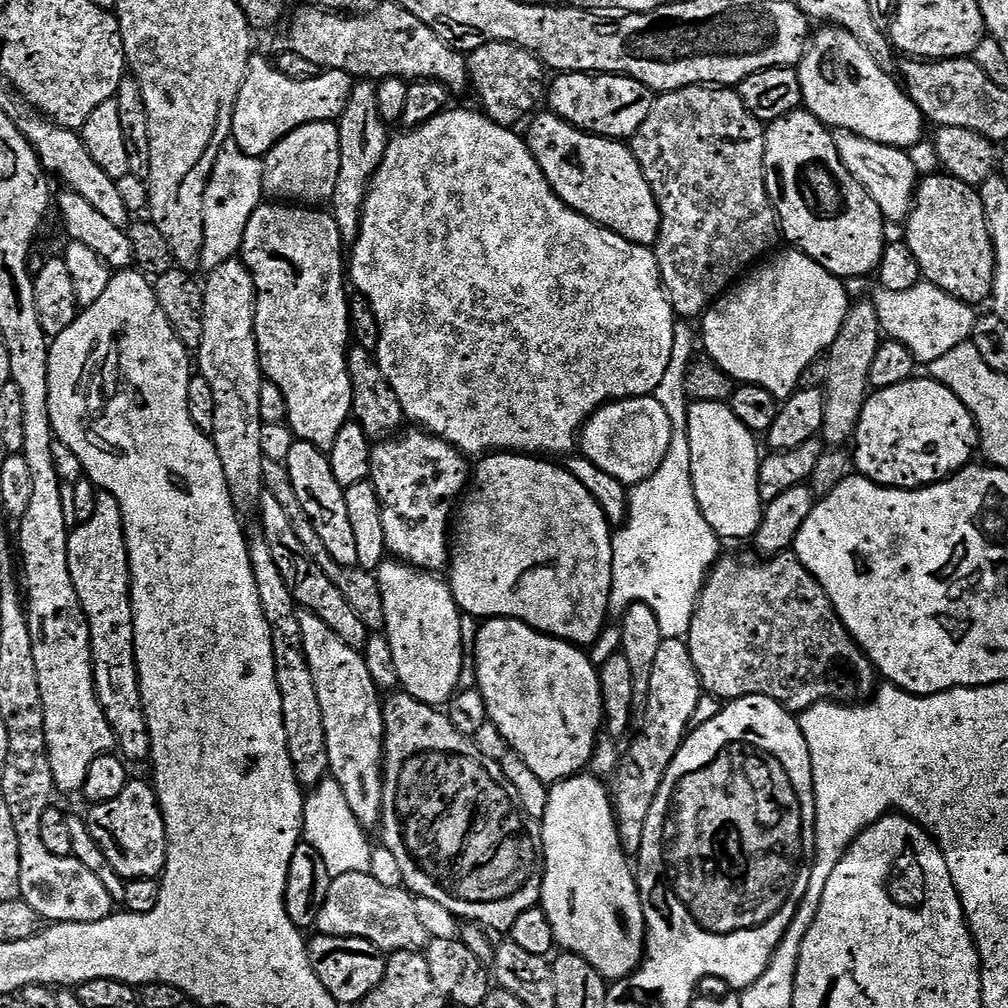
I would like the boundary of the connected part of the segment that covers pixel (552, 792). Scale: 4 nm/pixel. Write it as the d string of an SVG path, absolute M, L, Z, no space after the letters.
M577 774L569 780L559 781L548 790L548 801L546 802L546 814L542 821L540 833L544 839L544 881L542 882L542 894L540 895L539 907L543 908L546 918L550 918L550 926L554 926L554 938L557 945L565 952L573 952L588 960L594 970L601 973L608 982L615 982L632 975L640 966L644 958L644 937L646 925L644 923L644 903L640 900L640 886L634 875L634 868L628 865L629 853L625 852L620 844L620 835L616 829L616 814L614 811L614 800L604 789L604 784L596 776L589 774Z

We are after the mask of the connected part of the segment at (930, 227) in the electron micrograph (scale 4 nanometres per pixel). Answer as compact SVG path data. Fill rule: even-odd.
M947 174L923 177L916 189L912 212L906 221L907 228L906 242L914 258L918 258L920 275L927 283L938 286L946 290L946 294L973 306L980 306L983 300L985 303L991 297L996 277L996 247L988 229L988 219L986 210L982 206L982 198L973 185Z

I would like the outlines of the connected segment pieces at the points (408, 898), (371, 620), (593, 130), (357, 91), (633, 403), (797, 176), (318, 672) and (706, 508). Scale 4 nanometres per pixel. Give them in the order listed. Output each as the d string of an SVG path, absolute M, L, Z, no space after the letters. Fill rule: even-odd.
M371 872L362 874L342 874L333 879L330 894L326 894L326 906L322 906L322 914L318 914L314 928L322 936L349 936L362 938L378 946L385 954L394 952L411 952L419 950L428 943L430 937L426 927L418 918L417 897L403 887L391 889L382 886Z
M265 463L264 482L267 491L272 492L278 498L278 502L282 502L282 510L286 510L286 514L292 519L294 530L298 534L298 538L302 538L302 542L307 546L309 554L318 557L318 563L330 578L330 582L334 582L334 586L338 586L338 590L342 590L342 598L346 598L346 602L350 602L350 606L354 606L354 614L358 614L358 618L362 618L362 622L368 629L383 629L386 622L386 610L382 602L380 583L376 580L376 572L367 572L359 566L354 568L342 566L342 562L336 562L328 552L322 551L318 530L314 530L314 522L310 522L306 510L302 510L302 502L298 502L298 494L294 494L290 474L283 463Z
M566 72L555 77L556 81L551 81L550 87L546 92L546 104L551 111L557 116L561 116L568 124L573 124L575 128L581 128L583 132L588 132L591 136L605 136L607 140L627 141L638 130L638 126L642 126L642 122L646 122L646 114L650 114L654 93L642 82L638 82L632 76L614 76L611 74L593 74L591 72Z
M360 82L353 87L346 110L338 121L341 140L341 170L338 172L337 189L330 201L330 211L338 222L345 245L355 245L360 237L360 223L364 218L364 203L368 198L368 189L372 179L380 169L390 139L390 128L379 112L377 85L372 82Z
M629 396L626 400L614 400L611 404L603 404L590 417L580 430L578 448L583 456L594 466L606 470L612 478L618 478L626 486L635 486L642 483L666 458L666 450L670 450L671 422L666 409L651 396Z
M797 110L786 114L782 118L771 121L767 125L764 134L764 181L766 182L766 190L768 197L772 199L772 205L776 208L776 214L780 221L780 230L783 239L789 240L793 249L805 252L810 258L814 258L826 269L830 274L841 278L849 278L848 276L864 276L867 272L875 273L880 266L880 259L884 253L884 245L886 237L884 237L884 228L886 229L886 221L884 216L878 210L878 206L874 202L874 198L870 198L870 194L860 183L854 178L854 174L850 174L850 170L846 170L846 166L842 162L842 158L838 154L838 146L834 146L834 138L827 124L823 124L814 113L807 110Z
M307 610L300 612L304 649L318 686L322 722L326 722L326 746L331 779L344 787L350 810L365 825L381 819L386 803L384 783L384 705L381 689L376 687L361 649L351 648L322 617Z
M693 400L688 406L690 474L698 506L721 541L735 536L755 537L762 515L758 494L758 470L762 451L756 445L757 433L745 426L727 403Z

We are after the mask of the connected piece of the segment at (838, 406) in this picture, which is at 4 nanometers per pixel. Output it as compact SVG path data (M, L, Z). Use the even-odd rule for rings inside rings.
M864 298L857 304L855 301L842 322L842 330L838 330L838 338L834 338L831 348L826 353L828 378L822 388L826 414L820 431L825 445L844 446L847 445L847 440L849 443L855 437L860 415L870 395L868 375L881 343L878 310L872 305L871 299Z

